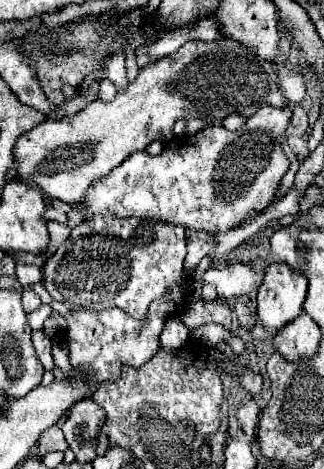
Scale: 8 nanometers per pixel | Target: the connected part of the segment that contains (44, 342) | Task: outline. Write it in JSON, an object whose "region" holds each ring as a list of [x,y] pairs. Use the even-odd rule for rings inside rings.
{"region":[[[43,330],[33,332],[33,346],[37,350],[37,356],[39,356],[45,372],[53,372],[55,364],[53,364],[53,358],[51,358],[51,340],[45,336]]]}

